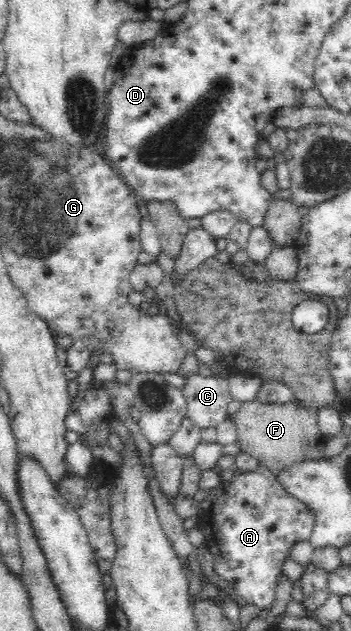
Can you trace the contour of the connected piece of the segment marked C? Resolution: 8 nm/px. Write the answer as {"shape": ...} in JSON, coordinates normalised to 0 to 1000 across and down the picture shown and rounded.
{"shape":[[[533,593],[521,596],[524,624],[533,639],[533,661],[573,681],[627,674],[644,662],[650,640],[664,631],[652,621],[652,594],[575,596]]]}

